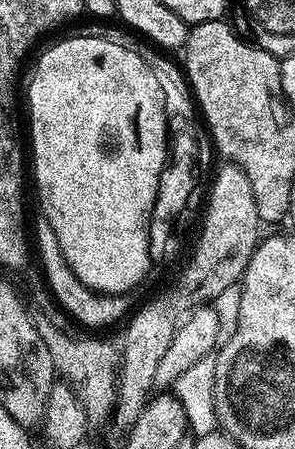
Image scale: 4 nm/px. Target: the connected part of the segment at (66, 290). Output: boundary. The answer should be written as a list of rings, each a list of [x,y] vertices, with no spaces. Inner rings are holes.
[[[36,216],[35,229],[33,225],[33,245],[39,248],[39,261],[43,264],[43,277],[55,296],[55,301],[75,321],[80,321],[87,331],[103,331],[106,325],[115,325],[119,320],[132,312],[131,297],[125,293],[99,293],[96,289],[90,289],[69,267],[65,255],[61,255],[61,247],[57,243],[57,235],[53,235],[53,227],[49,227],[47,218]],[[123,317],[123,318],[122,318]]]

